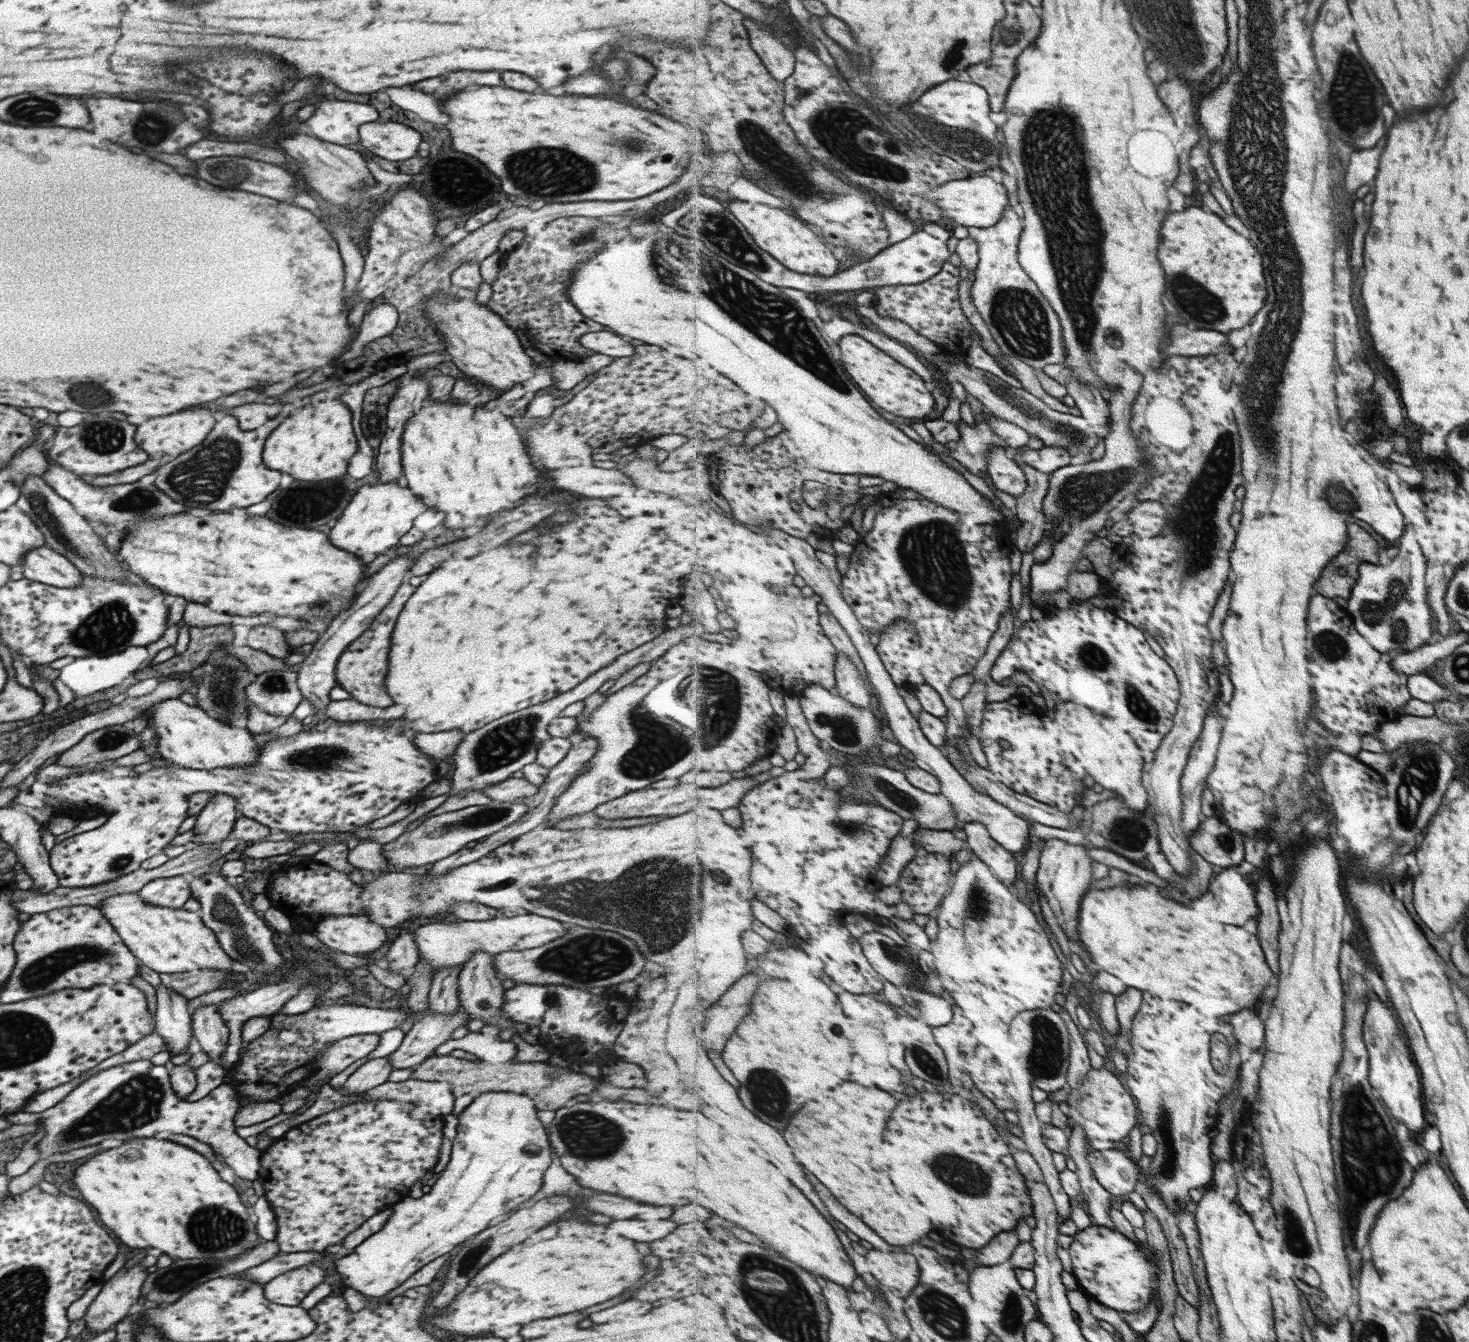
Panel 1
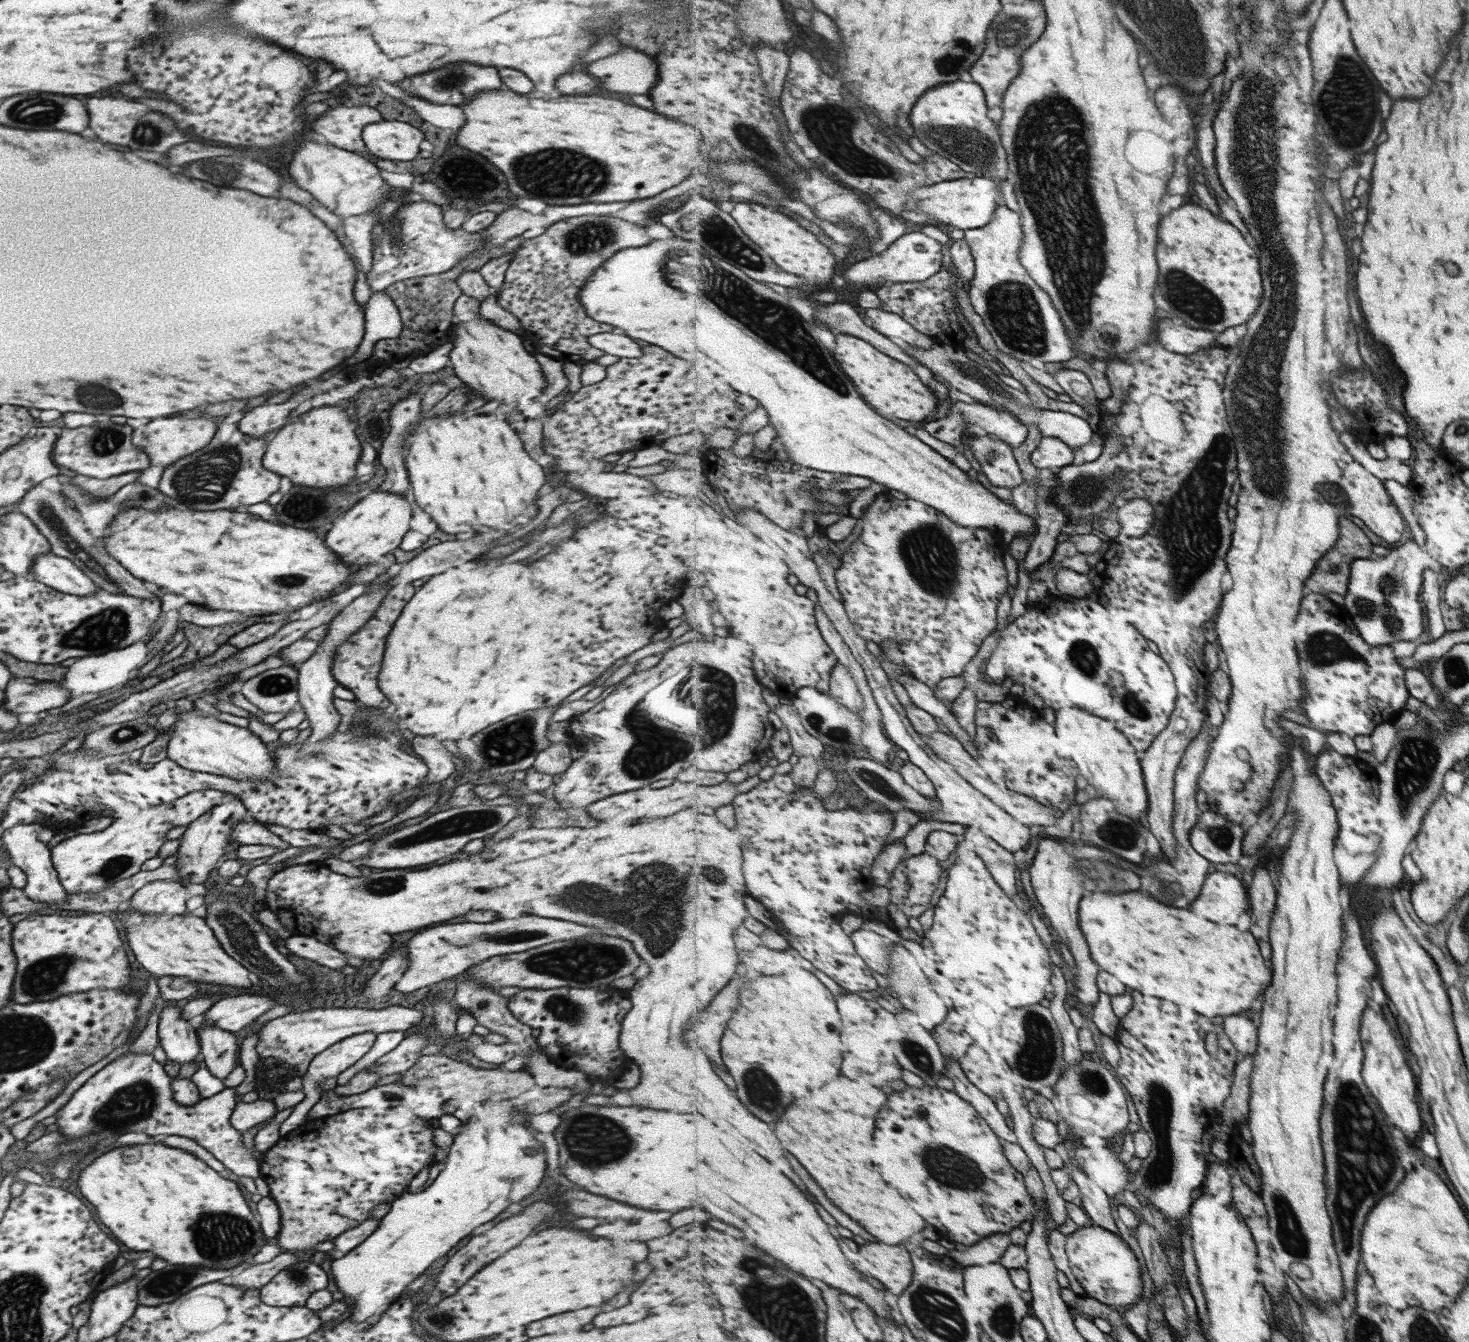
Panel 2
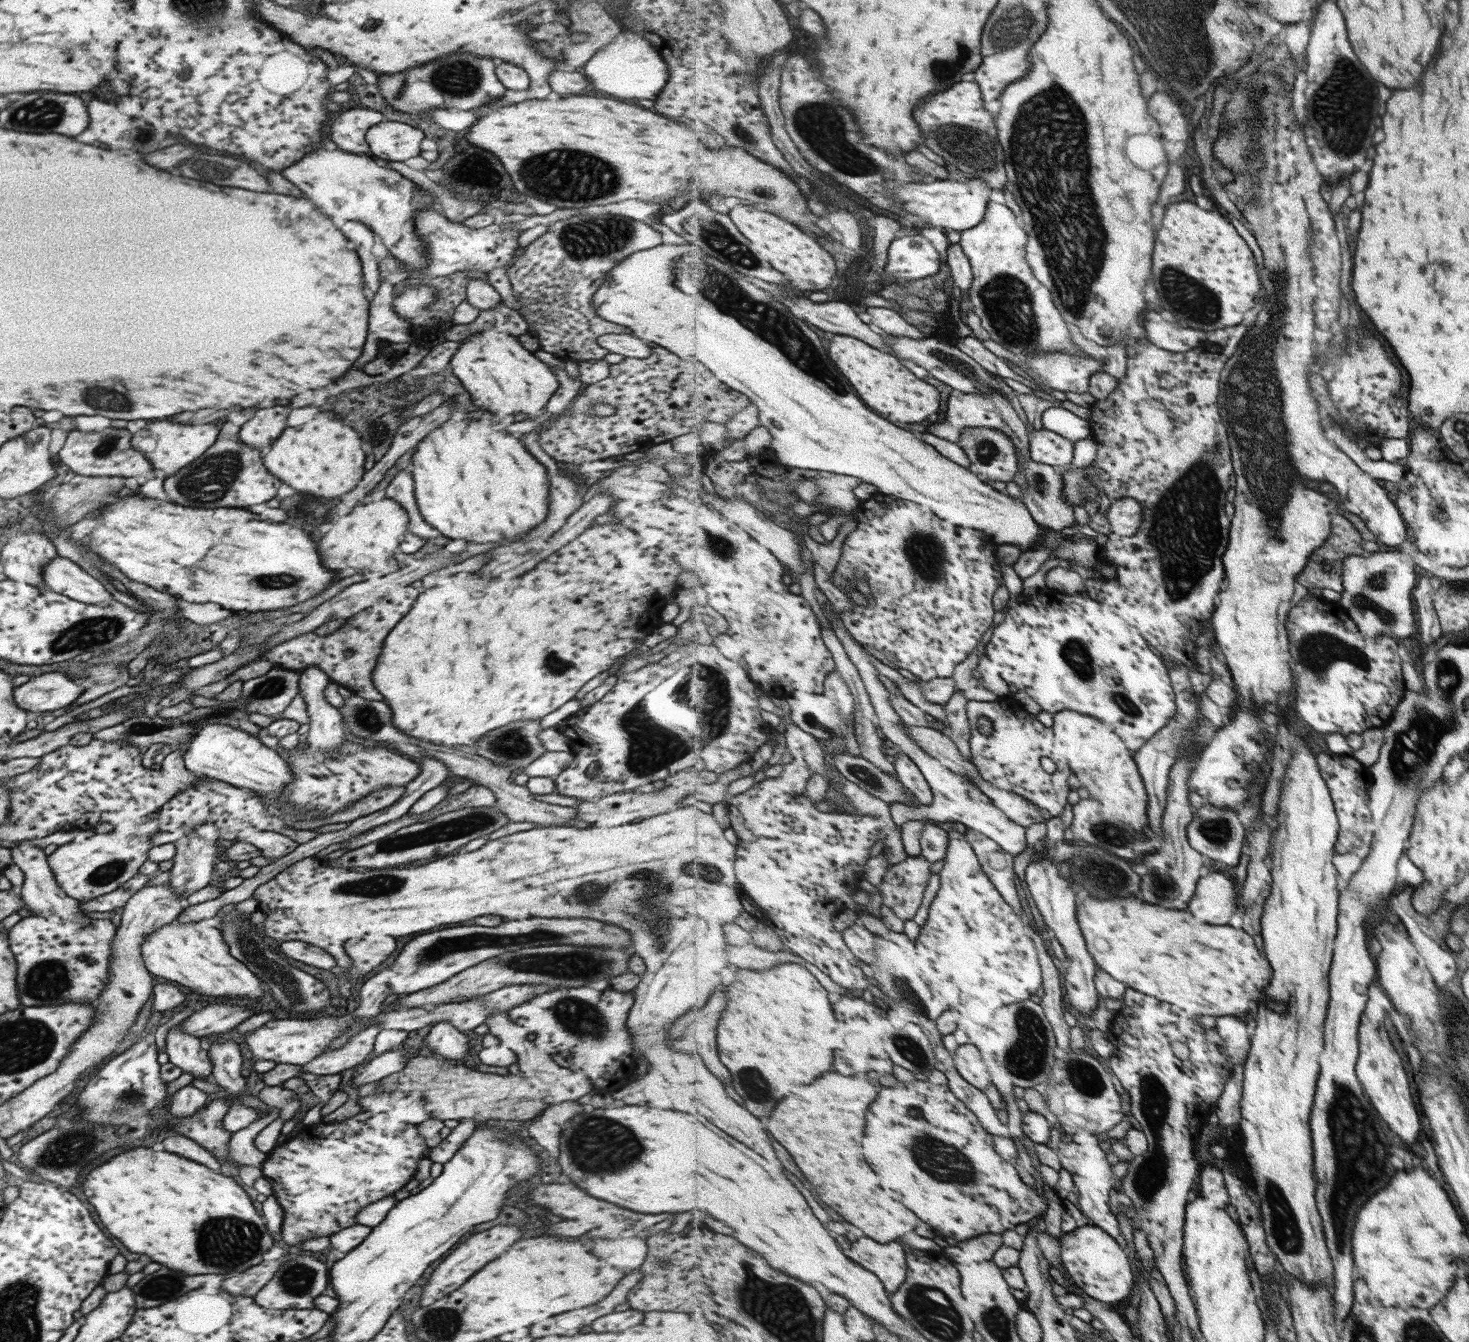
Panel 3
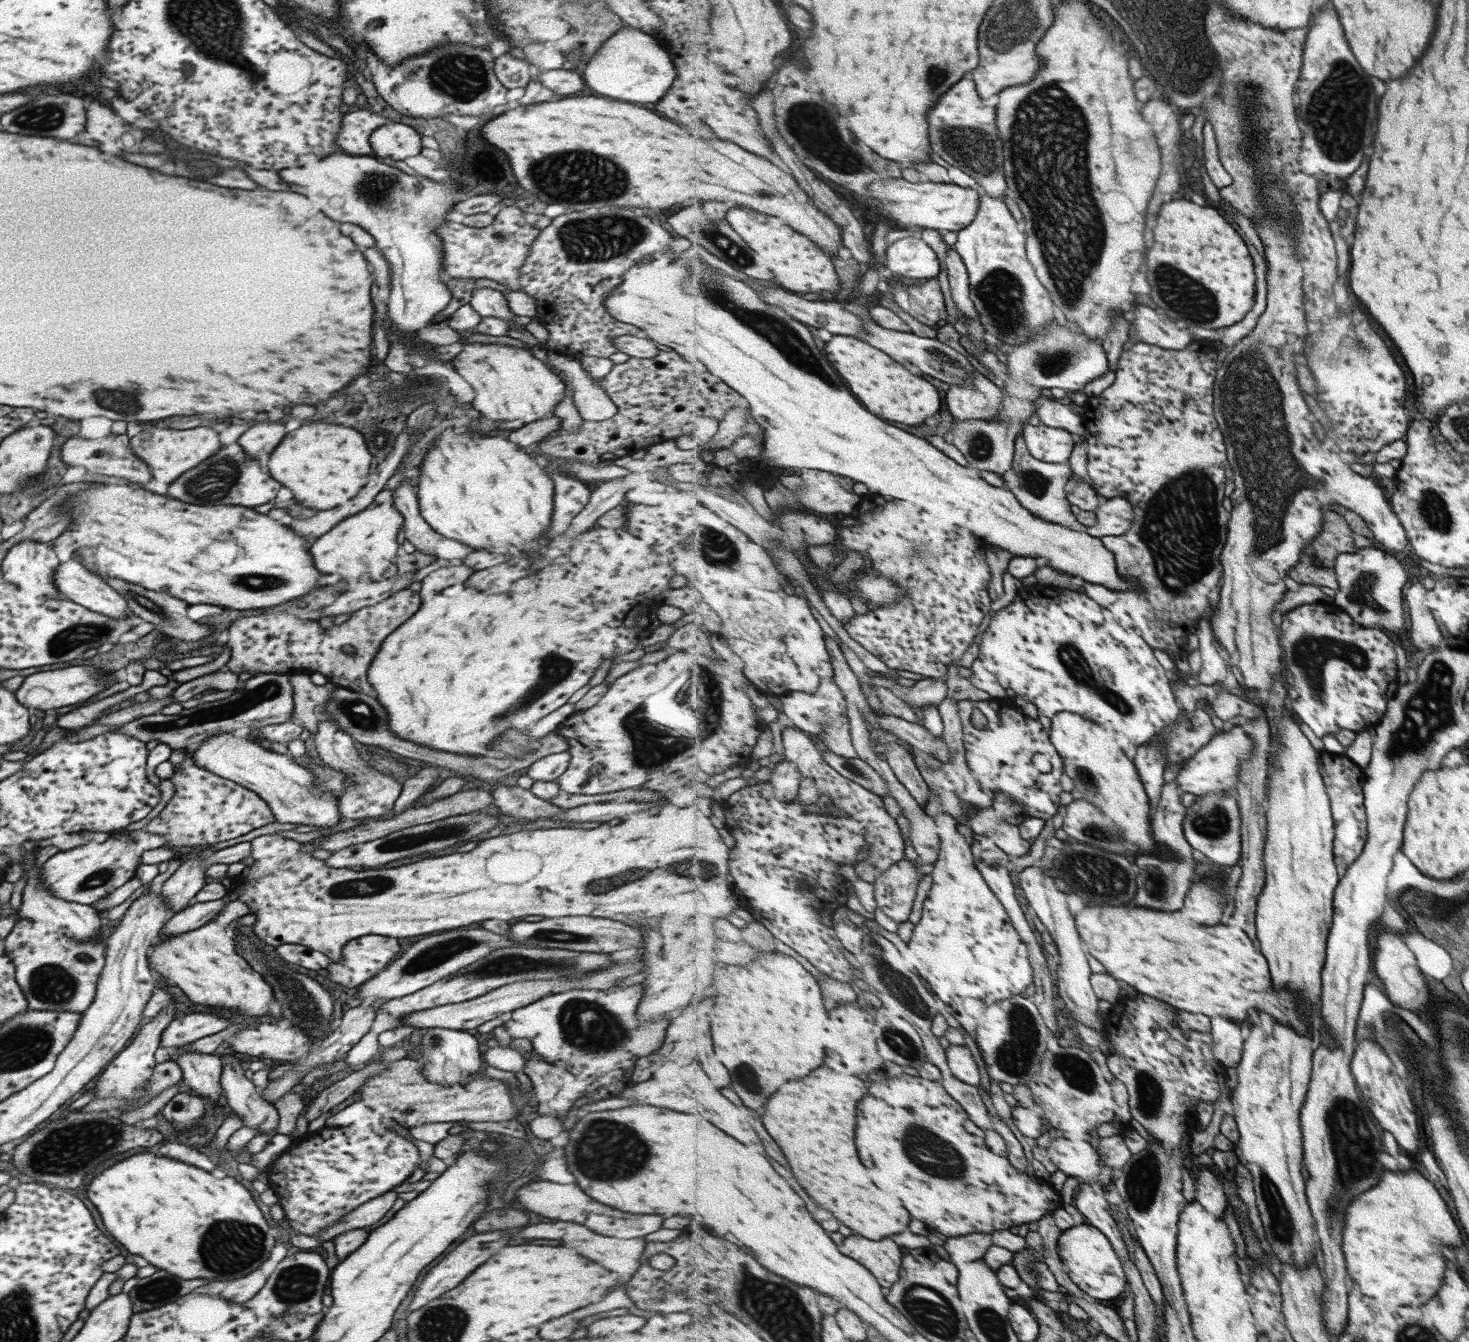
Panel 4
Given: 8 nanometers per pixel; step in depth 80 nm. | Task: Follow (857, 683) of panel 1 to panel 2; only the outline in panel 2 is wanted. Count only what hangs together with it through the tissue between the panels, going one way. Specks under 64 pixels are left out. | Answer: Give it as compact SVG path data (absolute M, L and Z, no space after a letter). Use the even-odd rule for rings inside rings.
M838 663L831 672L831 690L827 696L836 698L841 704L847 706L855 714L864 709L864 698L859 690L855 677L849 672L848 666Z

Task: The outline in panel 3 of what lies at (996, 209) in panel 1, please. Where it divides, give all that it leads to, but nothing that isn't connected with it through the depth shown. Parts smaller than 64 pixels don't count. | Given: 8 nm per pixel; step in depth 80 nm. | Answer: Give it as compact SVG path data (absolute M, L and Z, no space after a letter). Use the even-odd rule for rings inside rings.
M967 178L964 182L951 180L938 180L927 182L909 182L904 186L896 187L895 200L903 205L903 210L911 212L912 218L901 217L900 221L908 225L913 220L923 221L933 227L944 230L966 231L977 227L986 219L990 208L989 196L992 186L983 179Z

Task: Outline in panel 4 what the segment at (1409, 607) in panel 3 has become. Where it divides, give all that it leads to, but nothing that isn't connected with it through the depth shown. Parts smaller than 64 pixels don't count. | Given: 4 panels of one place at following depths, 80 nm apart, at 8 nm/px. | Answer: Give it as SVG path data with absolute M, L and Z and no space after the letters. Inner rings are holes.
M1362 547L1353 553L1343 553L1336 560L1336 573L1340 584L1334 601L1347 613L1361 624L1363 628L1375 628L1390 632L1399 632L1405 628L1405 610L1401 604L1405 603L1406 590L1408 588L1406 566L1395 560L1395 557L1375 547Z

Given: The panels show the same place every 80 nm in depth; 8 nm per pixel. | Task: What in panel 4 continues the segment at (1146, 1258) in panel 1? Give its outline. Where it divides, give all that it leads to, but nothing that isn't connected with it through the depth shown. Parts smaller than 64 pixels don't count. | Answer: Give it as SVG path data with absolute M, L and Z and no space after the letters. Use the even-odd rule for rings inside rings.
M1075 1225L1059 1237L1059 1254L1069 1276L1093 1298L1111 1300L1123 1294L1129 1283L1126 1267L1112 1242L1100 1228L1093 1225Z

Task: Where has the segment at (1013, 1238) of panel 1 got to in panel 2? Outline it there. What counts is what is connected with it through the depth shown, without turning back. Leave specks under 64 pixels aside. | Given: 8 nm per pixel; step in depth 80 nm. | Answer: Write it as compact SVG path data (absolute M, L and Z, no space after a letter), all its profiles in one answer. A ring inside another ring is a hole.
M997 1233L989 1235L973 1246L966 1246L967 1252L953 1250L949 1254L965 1266L999 1263L1011 1245L1013 1241L1010 1233Z

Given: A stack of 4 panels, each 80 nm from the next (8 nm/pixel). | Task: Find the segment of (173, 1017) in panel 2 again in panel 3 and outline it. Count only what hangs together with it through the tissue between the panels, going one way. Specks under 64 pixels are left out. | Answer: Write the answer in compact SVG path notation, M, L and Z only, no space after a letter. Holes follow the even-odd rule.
M179 1024L171 1027L165 1036L165 1050L168 1061L188 1073L194 1079L213 1082L210 1060L200 1038L184 1033Z

